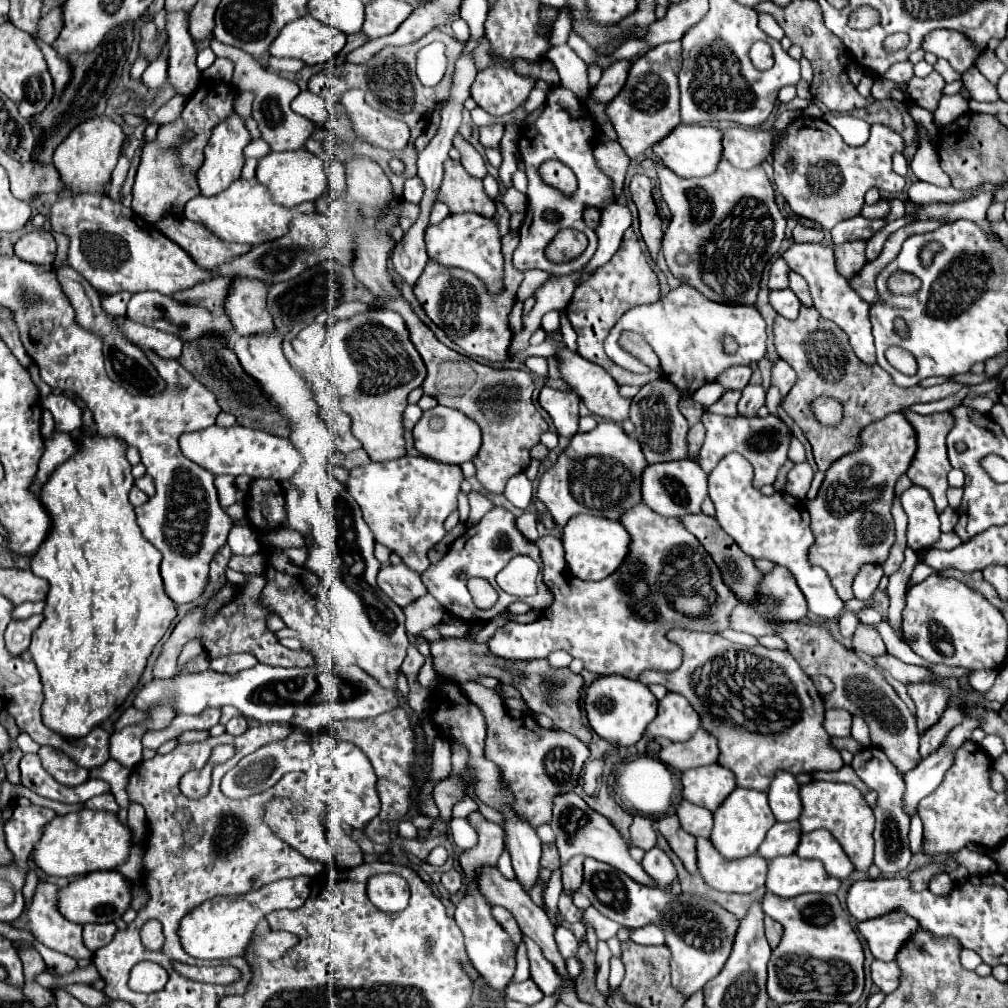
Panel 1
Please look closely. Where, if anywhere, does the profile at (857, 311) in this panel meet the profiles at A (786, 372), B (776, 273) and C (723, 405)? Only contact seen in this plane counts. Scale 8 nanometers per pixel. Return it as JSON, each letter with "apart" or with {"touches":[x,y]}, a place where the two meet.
{"A":"apart","B":{"touches":[786,262]},"C":"apart"}

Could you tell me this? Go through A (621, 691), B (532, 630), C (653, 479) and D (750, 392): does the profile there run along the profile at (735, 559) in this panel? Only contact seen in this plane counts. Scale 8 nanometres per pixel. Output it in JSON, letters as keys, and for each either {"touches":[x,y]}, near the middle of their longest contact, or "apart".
{"A":"apart","B":{"touches":[724,582]},"C":{"touches":[690,514]},"D":"apart"}

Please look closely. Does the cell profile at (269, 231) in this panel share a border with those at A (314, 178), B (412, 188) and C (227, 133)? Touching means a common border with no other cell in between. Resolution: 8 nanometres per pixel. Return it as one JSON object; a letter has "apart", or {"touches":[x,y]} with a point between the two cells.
{"A":{"touches":[270,193]},"B":"apart","C":{"touches":[221,191]}}

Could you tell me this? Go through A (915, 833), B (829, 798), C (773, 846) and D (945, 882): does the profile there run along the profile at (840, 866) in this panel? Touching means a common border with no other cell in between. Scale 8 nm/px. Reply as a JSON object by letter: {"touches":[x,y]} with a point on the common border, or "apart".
{"A":"apart","B":{"touches":[836,841]},"C":{"touches":[798,842]},"D":"apart"}

